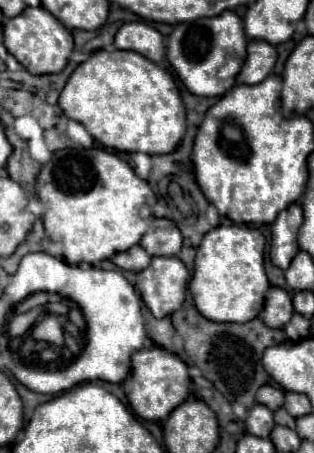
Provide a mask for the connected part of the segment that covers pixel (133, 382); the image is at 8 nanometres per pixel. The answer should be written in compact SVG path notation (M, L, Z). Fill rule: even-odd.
M163 347L139 349L131 355L131 373L121 383L133 411L145 421L163 421L167 415L187 399L189 393L189 375L187 365L173 353Z

